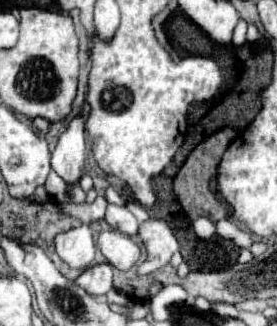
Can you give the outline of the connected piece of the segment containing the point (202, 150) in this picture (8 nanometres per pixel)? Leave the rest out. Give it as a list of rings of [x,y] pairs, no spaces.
[[[220,128],[220,130],[216,130],[212,136],[208,136],[206,140],[202,140],[202,142],[188,154],[186,162],[184,162],[182,168],[178,170],[178,174],[176,174],[176,178],[174,178],[174,194],[176,194],[178,202],[182,204],[182,208],[184,208],[184,212],[188,214],[190,220],[196,220],[196,218],[200,218],[200,216],[206,216],[206,218],[210,218],[212,222],[218,222],[218,220],[222,220],[222,218],[226,216],[226,208],[224,208],[224,206],[216,200],[216,196],[210,192],[208,180],[210,180],[210,176],[216,174],[216,168],[218,168],[218,164],[220,164],[220,160],[222,160],[222,154],[224,154],[224,150],[228,148],[228,144],[234,140],[234,136],[236,136],[236,132],[234,132],[232,128]]]

